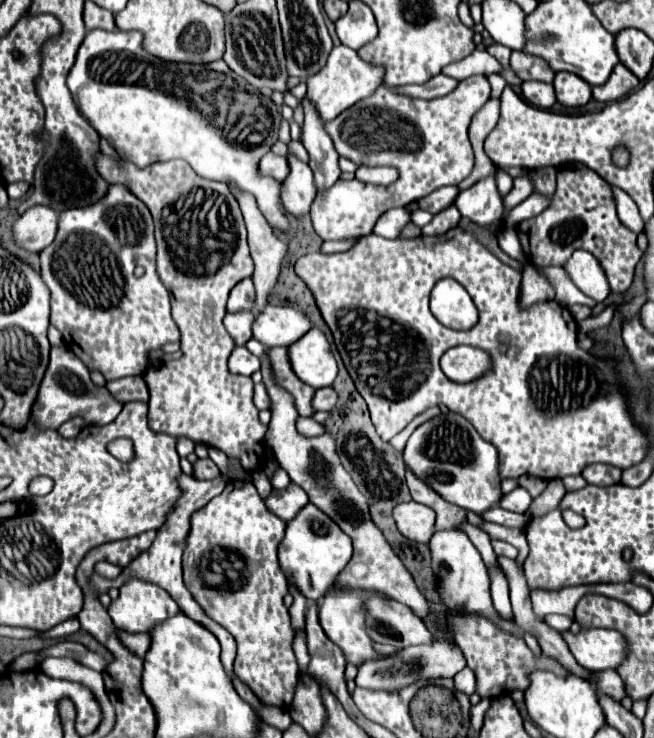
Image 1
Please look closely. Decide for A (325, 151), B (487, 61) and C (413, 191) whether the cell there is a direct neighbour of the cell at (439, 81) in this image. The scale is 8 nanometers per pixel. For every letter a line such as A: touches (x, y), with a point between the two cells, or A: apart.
A: apart
B: touches (449, 76)
C: touches (423, 98)

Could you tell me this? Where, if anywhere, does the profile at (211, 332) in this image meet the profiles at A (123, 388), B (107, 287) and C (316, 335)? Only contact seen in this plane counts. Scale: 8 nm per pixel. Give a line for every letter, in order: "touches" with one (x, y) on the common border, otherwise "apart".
A: touches (147, 387)
B: touches (156, 253)
C: apart

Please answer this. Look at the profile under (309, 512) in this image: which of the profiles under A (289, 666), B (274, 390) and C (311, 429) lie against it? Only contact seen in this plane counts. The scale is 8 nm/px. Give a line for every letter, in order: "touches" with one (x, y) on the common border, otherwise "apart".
A: touches (277, 553)
B: touches (343, 531)
C: apart

